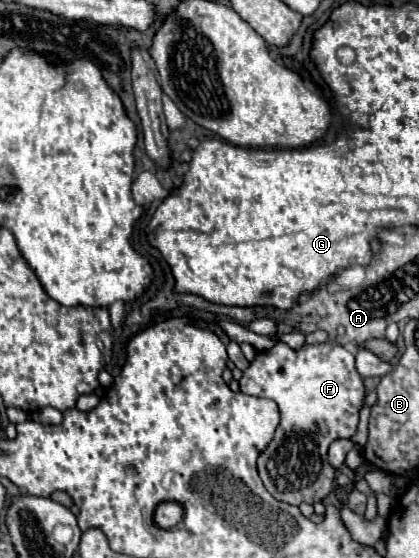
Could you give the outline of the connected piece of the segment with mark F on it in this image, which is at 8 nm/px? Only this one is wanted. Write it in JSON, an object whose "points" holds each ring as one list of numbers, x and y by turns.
{"points":[[280,341,272,349,260,351,256,355,256,359,250,363,250,367,244,371,240,379,240,391,254,397,274,399,280,409,282,419,274,433,274,439,258,457,258,473,268,493,274,499,290,505,300,505,302,501,322,501,332,491,336,477,336,469,328,463,328,447,336,439,354,437,358,429,360,409,364,407,366,387,360,373,356,371,354,355,334,341,326,341,320,345,306,343,302,349,290,349,286,343]]}

